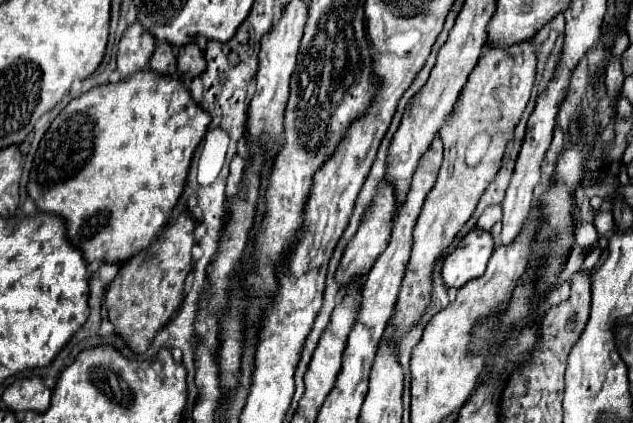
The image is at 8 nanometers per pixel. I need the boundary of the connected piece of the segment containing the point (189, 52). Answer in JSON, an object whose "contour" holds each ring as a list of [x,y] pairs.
{"contour":[[[186,44],[178,50],[178,72],[188,82],[206,70],[204,52],[196,44]]]}

